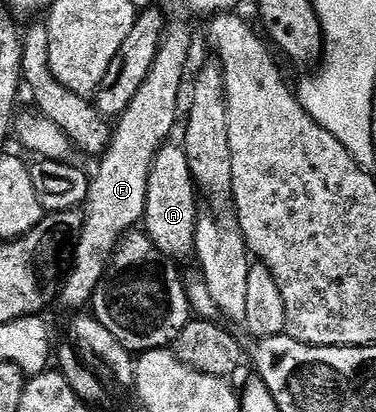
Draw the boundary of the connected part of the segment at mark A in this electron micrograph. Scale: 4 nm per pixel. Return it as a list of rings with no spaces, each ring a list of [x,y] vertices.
[[[164,145],[153,161],[141,227],[151,238],[153,245],[157,245],[157,249],[162,255],[168,257],[194,256],[196,254],[195,234],[201,218],[201,212],[199,212],[201,195],[197,190],[193,173],[189,169],[189,157],[183,152],[182,146],[171,146]]]

